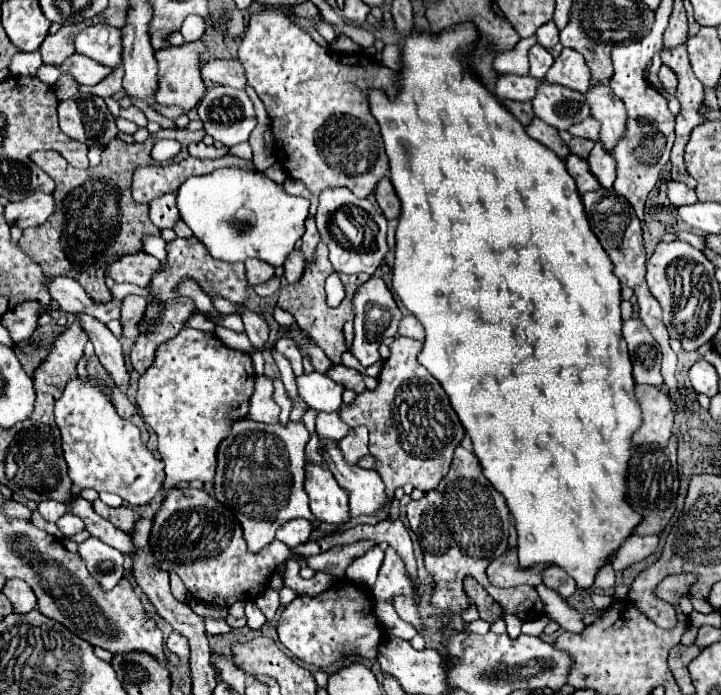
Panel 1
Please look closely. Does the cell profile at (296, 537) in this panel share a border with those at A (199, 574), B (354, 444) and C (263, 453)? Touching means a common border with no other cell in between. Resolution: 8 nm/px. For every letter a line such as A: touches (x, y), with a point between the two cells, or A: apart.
A: touches (283, 542)
B: apart
C: touches (292, 519)

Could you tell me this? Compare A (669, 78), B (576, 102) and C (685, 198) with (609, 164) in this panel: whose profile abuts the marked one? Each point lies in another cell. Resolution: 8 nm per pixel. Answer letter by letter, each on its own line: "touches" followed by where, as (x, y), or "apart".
A: apart
B: apart
C: apart

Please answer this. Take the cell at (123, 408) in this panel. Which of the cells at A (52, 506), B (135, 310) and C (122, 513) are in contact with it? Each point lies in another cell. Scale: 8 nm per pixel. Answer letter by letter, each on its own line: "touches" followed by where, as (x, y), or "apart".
A: apart
B: apart
C: apart

